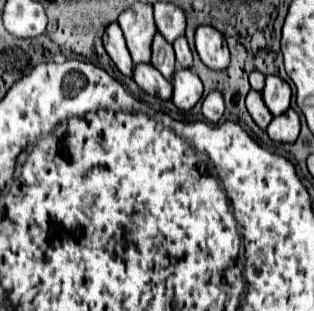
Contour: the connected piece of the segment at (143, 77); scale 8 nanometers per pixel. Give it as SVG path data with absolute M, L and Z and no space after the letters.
M135 64L133 68L133 80L137 82L137 86L141 90L145 90L151 96L159 96L163 100L171 98L171 82L167 78L161 76L161 72L157 72L157 68L153 64Z

